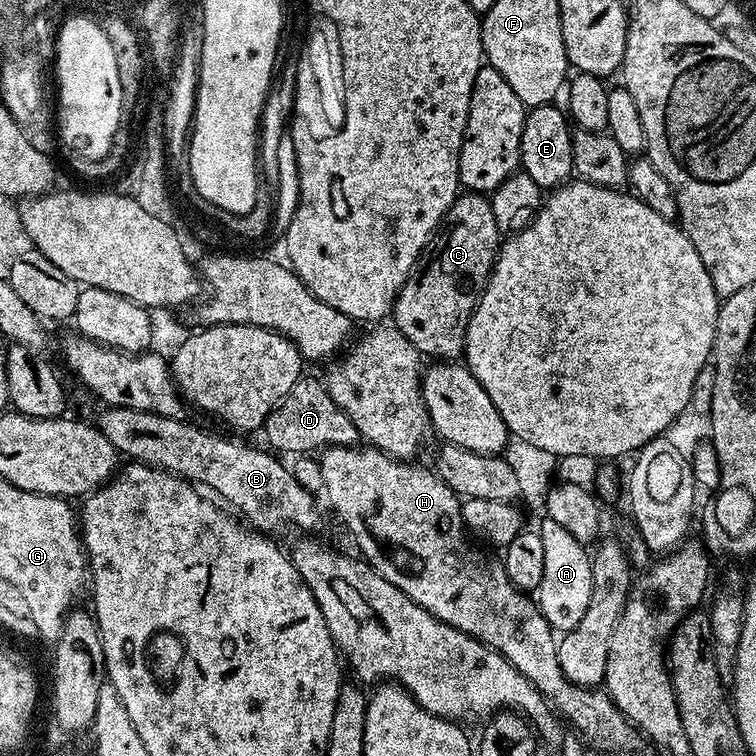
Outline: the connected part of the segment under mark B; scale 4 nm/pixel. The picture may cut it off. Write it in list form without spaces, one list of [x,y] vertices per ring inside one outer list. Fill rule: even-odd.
[[[111,406],[103,410],[98,427],[121,457],[128,456],[124,458],[149,464],[151,468],[164,468],[205,489],[213,488],[215,495],[221,501],[224,499],[225,505],[233,504],[257,533],[276,534],[272,532],[279,528],[301,528],[304,531],[301,533],[308,534],[319,522],[315,498],[296,481],[295,474],[282,461],[275,460],[280,458],[271,451],[215,436],[196,424],[183,424],[185,421],[175,416]]]

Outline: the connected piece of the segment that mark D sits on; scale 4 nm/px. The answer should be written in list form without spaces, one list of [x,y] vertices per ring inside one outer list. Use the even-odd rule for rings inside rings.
[[[308,374],[301,375],[290,394],[264,420],[262,435],[268,439],[267,447],[280,452],[313,452],[319,453],[325,448],[350,448],[360,440],[360,431],[350,422],[350,418],[330,398],[324,389],[323,379],[316,380]],[[280,451],[280,452],[279,452]]]

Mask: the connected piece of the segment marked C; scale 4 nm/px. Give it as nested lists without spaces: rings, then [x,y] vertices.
[[[465,191],[457,195],[418,266],[413,268],[406,278],[390,313],[391,323],[395,324],[398,330],[402,330],[402,334],[406,334],[410,342],[414,342],[421,357],[435,358],[440,362],[452,362],[463,357],[468,323],[488,284],[492,267],[496,264],[496,256],[500,253],[501,243],[502,234],[498,230],[498,222],[494,222],[491,199],[479,192]]]

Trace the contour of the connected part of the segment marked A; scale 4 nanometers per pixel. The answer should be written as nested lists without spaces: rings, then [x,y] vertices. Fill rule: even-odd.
[[[546,516],[541,520],[536,531],[542,539],[545,551],[545,569],[542,582],[536,589],[536,602],[553,631],[563,634],[578,626],[578,622],[586,614],[587,603],[590,602],[590,593],[593,590],[591,553],[554,519]]]

